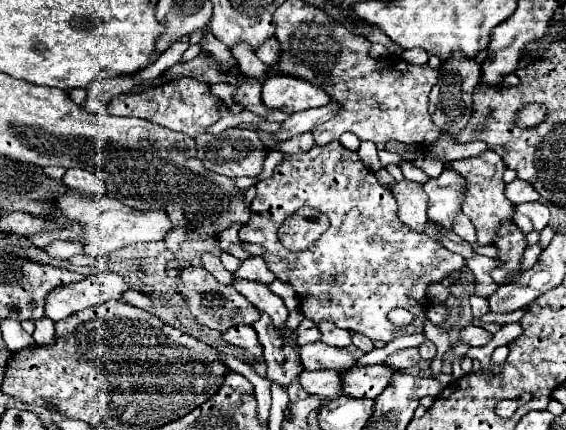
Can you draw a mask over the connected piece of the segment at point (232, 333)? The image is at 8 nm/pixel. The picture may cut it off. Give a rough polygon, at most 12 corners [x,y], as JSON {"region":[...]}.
{"region":[[248,325],[224,331],[228,343],[256,359],[264,355],[256,331]]}

